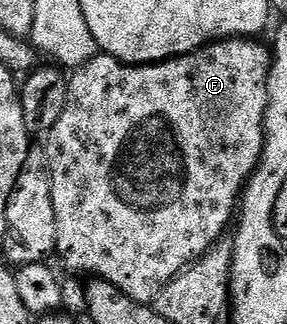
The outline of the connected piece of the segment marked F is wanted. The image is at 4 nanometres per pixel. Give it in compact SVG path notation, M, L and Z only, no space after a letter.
M255 38L217 40L190 52L187 56L173 56L157 64L128 66L112 56L96 54L70 73L67 82L67 101L57 126L46 133L46 175L51 182L51 201L55 215L55 252L71 272L84 272L84 277L109 282L138 304L150 305L161 290L178 272L194 264L214 244L220 243L223 231L232 223L247 181L259 165L263 153L263 115L267 109L267 71L271 68L271 53Z

